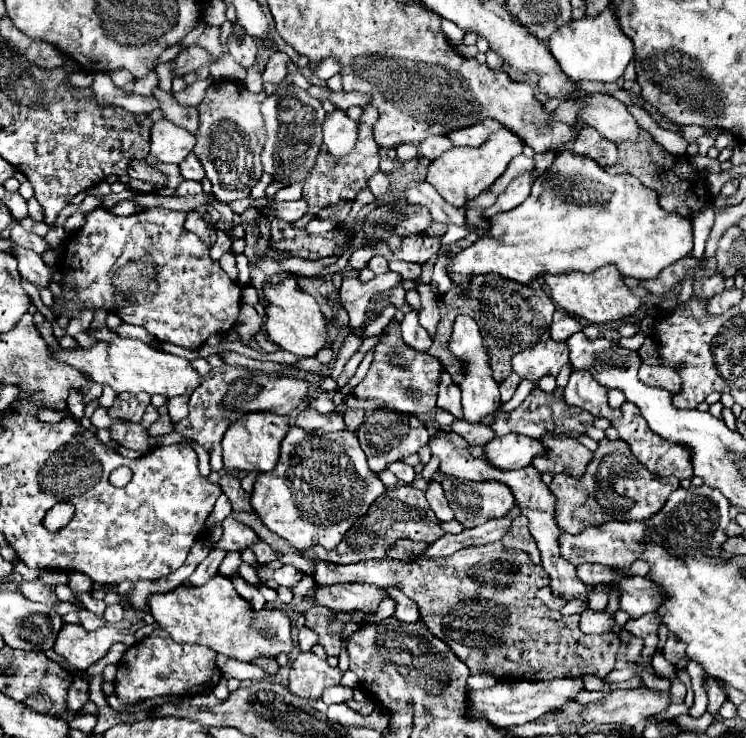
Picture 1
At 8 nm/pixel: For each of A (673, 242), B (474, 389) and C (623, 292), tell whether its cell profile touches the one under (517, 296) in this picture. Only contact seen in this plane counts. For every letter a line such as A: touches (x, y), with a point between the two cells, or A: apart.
A: touches (483, 276)
B: touches (482, 340)
C: touches (551, 298)

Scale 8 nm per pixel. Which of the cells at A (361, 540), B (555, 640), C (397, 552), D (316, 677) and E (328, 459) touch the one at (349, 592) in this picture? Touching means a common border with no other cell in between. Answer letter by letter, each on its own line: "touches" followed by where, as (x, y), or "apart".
A: apart
B: touches (352, 583)
C: apart
D: apart
E: apart

